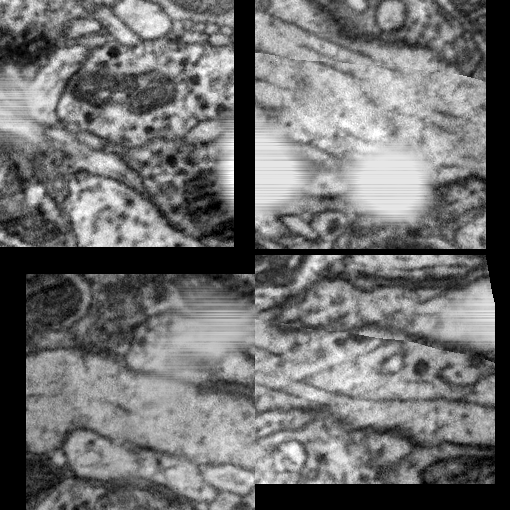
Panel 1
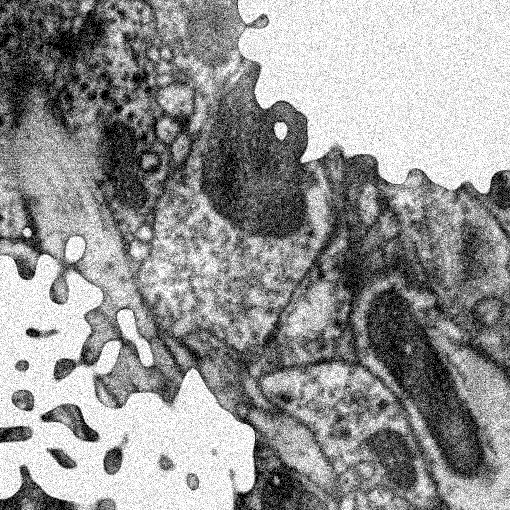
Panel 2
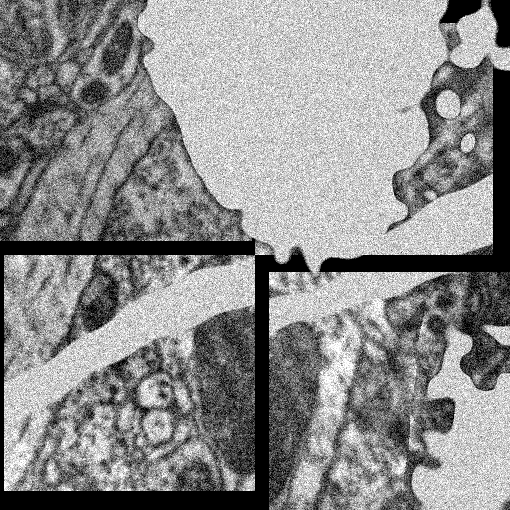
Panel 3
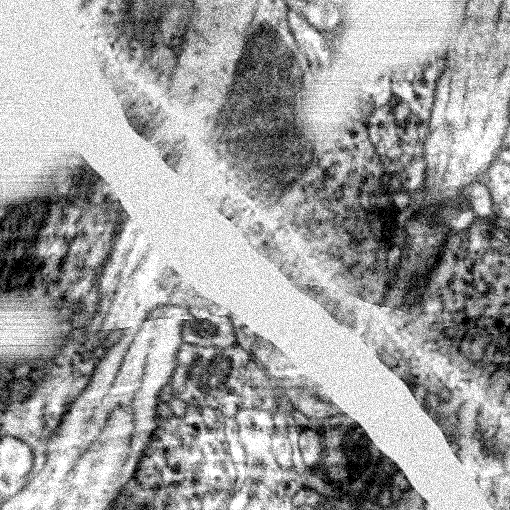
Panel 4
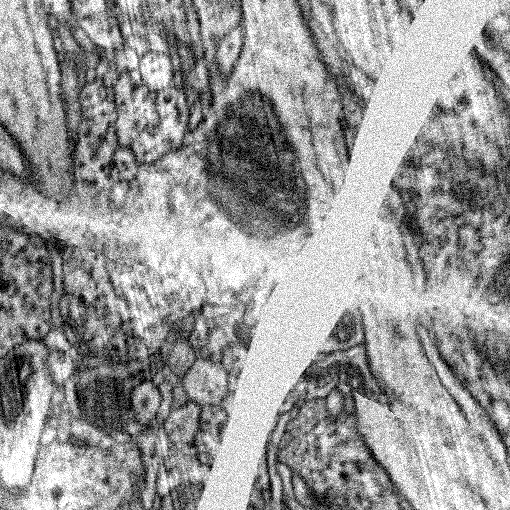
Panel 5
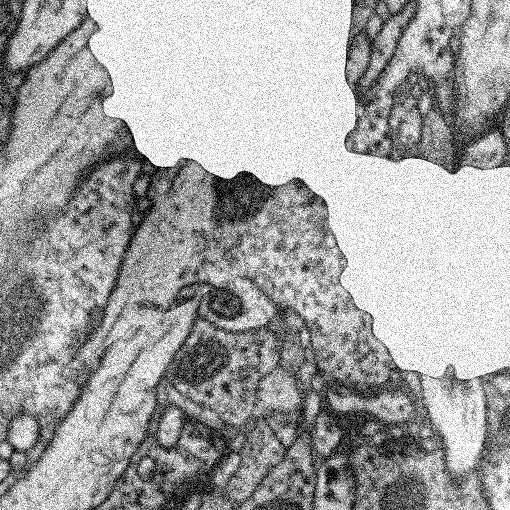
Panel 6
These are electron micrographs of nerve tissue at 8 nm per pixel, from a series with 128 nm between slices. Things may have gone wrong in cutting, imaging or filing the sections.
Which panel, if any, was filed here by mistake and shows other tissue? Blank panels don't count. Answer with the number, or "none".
none

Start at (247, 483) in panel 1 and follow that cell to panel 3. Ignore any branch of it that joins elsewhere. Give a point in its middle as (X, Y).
(110, 69)

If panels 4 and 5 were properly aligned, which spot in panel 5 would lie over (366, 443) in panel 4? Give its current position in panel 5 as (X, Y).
(96, 393)

